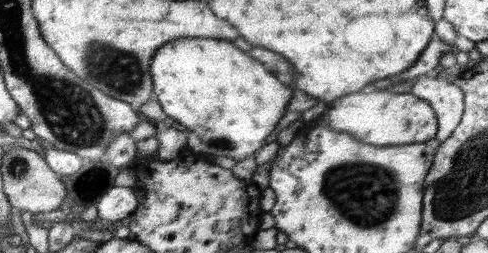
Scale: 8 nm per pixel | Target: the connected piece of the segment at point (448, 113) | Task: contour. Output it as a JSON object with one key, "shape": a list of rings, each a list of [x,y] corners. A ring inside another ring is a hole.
{"shape":[[[426,74],[415,78],[409,91],[431,105],[438,119],[437,141],[449,139],[464,111],[464,93],[452,79]]]}

